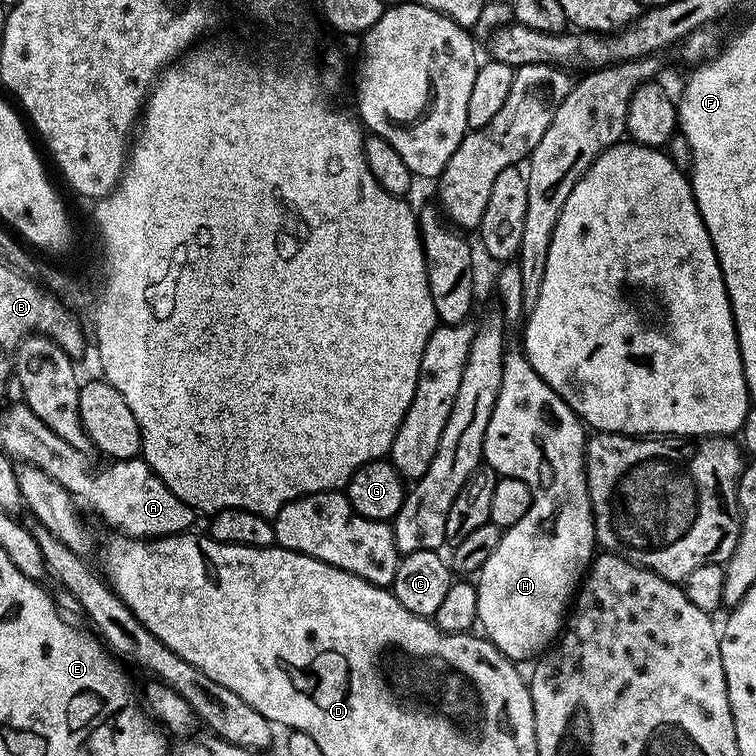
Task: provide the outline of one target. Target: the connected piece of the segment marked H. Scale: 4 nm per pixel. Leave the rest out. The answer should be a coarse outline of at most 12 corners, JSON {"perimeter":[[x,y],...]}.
{"perimeter":[[505,347],[483,463],[530,510],[475,581],[513,662],[561,635],[598,552],[586,428]]}

